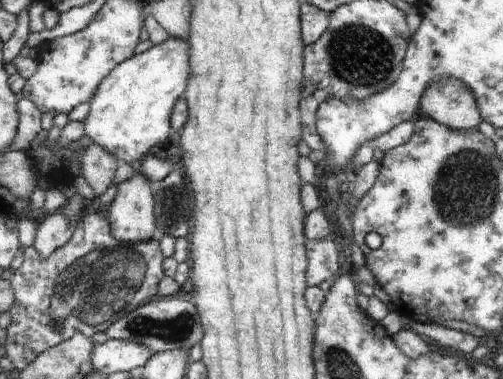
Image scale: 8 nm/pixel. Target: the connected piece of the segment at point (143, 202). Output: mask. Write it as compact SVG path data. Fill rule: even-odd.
M142 174L134 175L117 185L117 193L107 208L105 214L111 228L111 235L124 244L134 244L152 239L156 230L156 217L154 214L155 200L151 182Z

